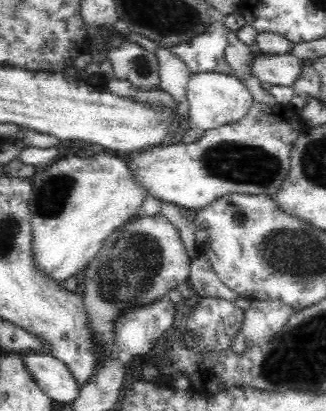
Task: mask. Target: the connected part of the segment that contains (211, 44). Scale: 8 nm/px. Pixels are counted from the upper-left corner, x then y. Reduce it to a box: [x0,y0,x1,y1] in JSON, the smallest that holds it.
[170,20,231,74]

